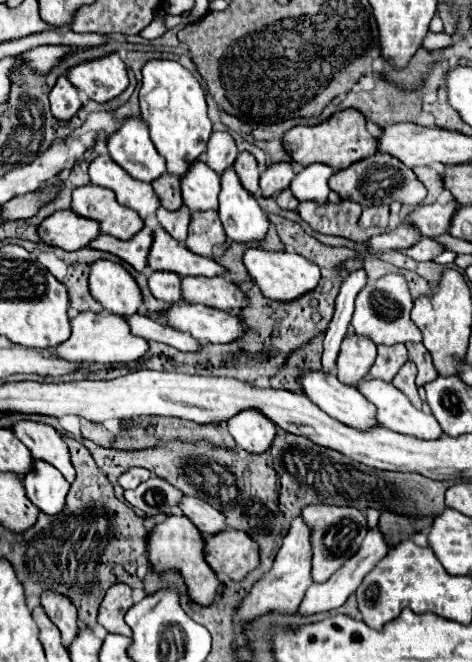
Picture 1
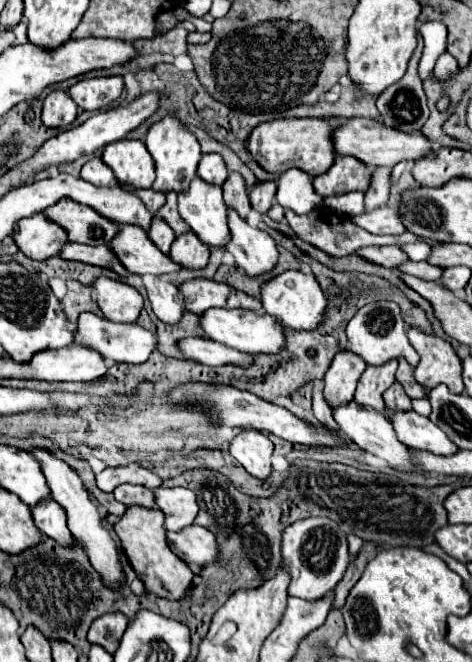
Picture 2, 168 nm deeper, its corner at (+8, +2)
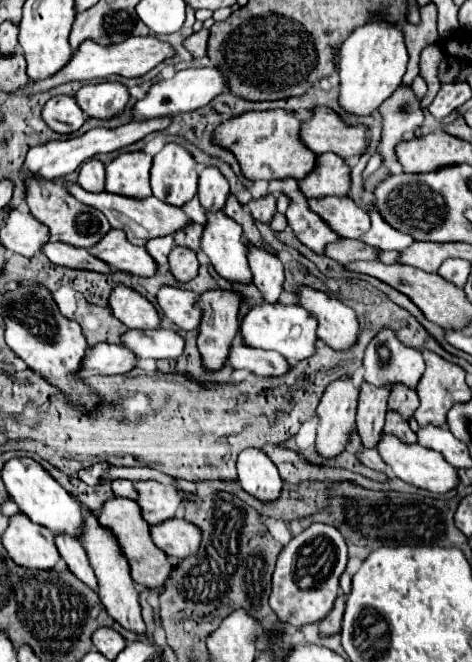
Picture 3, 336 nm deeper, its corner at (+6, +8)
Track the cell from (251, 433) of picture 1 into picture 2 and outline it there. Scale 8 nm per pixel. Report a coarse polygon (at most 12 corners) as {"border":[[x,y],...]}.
{"border":[[244,430],[230,454],[250,476],[266,480],[274,446],[264,432]]}

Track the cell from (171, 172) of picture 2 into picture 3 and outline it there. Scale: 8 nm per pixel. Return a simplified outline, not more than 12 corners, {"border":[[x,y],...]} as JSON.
{"border":[[168,142],[150,172],[152,194],[182,206],[196,194],[198,162]]}

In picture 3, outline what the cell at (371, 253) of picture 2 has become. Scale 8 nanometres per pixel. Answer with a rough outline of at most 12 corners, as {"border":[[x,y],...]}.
{"border":[[338,240],[326,256],[340,264],[378,260],[378,248],[362,240]]}

